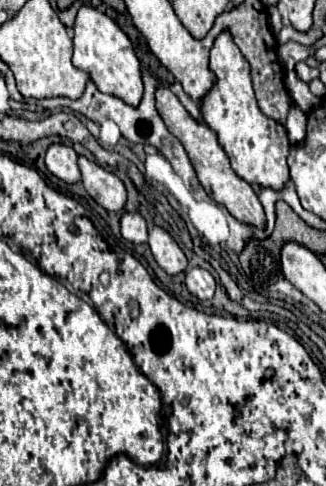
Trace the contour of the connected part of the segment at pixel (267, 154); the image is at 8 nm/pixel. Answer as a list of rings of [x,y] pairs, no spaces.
[[[222,30],[210,50],[210,70],[216,78],[212,88],[200,100],[200,112],[204,122],[218,134],[218,142],[230,158],[234,172],[248,184],[260,184],[274,190],[284,188],[290,180],[288,174],[288,134],[286,126],[268,118],[256,102],[250,66],[240,54],[240,48],[232,42],[232,34]]]

